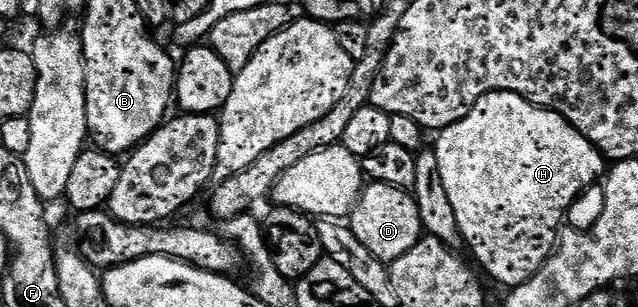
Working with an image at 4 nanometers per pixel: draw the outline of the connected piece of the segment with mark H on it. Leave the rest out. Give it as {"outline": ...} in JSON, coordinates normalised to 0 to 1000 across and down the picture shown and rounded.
{"outline":[[[776,293],[762,313],[755,313],[749,326],[749,339],[743,339],[743,352],[737,352],[732,378],[724,391],[718,391],[718,404],[705,404],[697,423],[688,427],[685,450],[690,453],[680,466],[680,485],[687,508],[687,550],[693,557],[693,599],[699,612],[699,629],[705,638],[705,668],[712,678],[712,717],[718,717],[718,743],[721,746],[726,798],[729,805],[734,798],[735,821],[746,837],[748,857],[745,853],[745,863],[760,896],[765,889],[774,915],[785,919],[792,938],[824,925],[824,912],[831,912],[831,899],[837,899],[853,870],[856,847],[865,831],[875,798],[875,765],[886,733],[884,694],[901,664],[903,642],[914,619],[925,616],[934,590],[936,603],[950,567],[950,518],[947,505],[940,498],[936,476],[925,469],[925,456],[918,456],[918,443],[912,443],[912,430],[900,420],[881,375],[873,371],[864,352],[840,345],[818,313],[792,293]]]}

